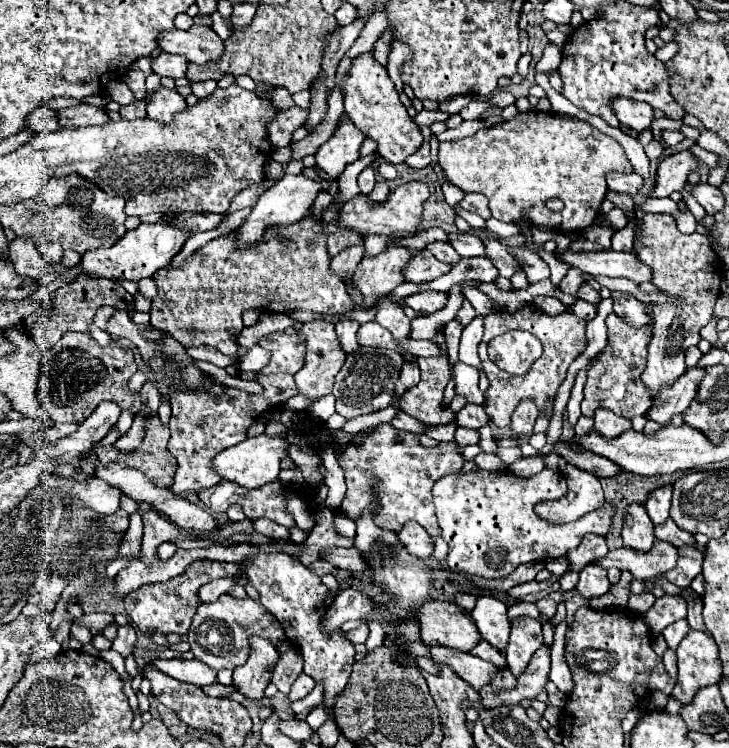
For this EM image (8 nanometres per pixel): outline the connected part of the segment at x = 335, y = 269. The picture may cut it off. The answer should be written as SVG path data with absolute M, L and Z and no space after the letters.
M362 244L360 246L350 246L350 248L346 248L344 252L340 252L338 256L332 258L330 272L336 274L336 276L340 276L340 278L352 276L354 268L360 264L362 256L364 256L364 246Z

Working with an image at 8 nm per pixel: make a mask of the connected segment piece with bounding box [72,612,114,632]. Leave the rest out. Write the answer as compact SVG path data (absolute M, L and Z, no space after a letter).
M92 612L92 614L82 614L78 618L72 618L72 624L78 624L78 626L86 626L86 628L96 628L98 632L108 624L112 622L112 614L102 614L102 612Z

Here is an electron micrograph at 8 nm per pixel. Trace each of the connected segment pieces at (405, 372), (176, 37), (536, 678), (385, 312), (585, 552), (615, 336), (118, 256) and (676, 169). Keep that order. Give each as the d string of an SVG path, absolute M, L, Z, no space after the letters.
M404 364L402 366L402 372L400 372L400 378L398 378L398 384L396 384L396 398L392 400L392 404L398 402L398 396L402 396L406 390L410 390L412 386L416 386L420 382L420 370L418 370L418 364Z
M194 24L190 30L172 30L158 36L160 48L170 54L180 54L192 64L208 64L224 54L224 42L208 28Z
M542 644L530 658L526 672L518 678L514 692L500 692L494 694L492 686L482 688L482 700L490 704L490 708L502 706L502 704L520 704L522 700L536 700L540 692L546 692L546 682L550 676L550 646Z
M382 296L382 300L378 300L376 322L382 328L386 328L396 342L410 338L410 318L404 314L400 304L386 300L386 296Z
M586 534L582 538L582 542L568 552L568 560L572 566L576 566L576 570L582 570L586 564L592 564L594 560L600 560L608 554L608 546L604 536L598 534Z
M608 314L606 318L608 326L608 344L602 352L598 352L590 360L588 380L584 386L584 400L582 400L582 414L592 416L594 410L606 408L612 410L618 416L624 416L632 420L634 416L644 416L646 408L650 408L650 394L646 392L646 386L640 380L640 374L646 364L646 346L650 344L652 328L636 328L630 326L622 316Z
M138 224L134 230L128 230L114 246L110 248L96 248L90 250L86 254L82 254L82 260L78 266L61 274L61 278L50 285L42 286L38 292L32 294L29 299L40 301L41 297L45 297L46 293L57 290L70 284L79 274L96 274L102 278L110 278L110 280L132 280L132 282L140 282L142 278L154 276L154 272L158 272L160 268L168 266L172 256L180 252L184 240L188 238L186 232L180 232L174 226L168 224Z
M690 150L666 156L658 166L656 190L652 196L664 198L664 196L670 196L674 190L682 192L682 186L686 184L688 174L698 168L700 168L700 160Z

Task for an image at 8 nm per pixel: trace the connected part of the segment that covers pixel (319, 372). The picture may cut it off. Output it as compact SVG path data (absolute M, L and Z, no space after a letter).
M320 320L306 322L300 330L296 330L296 334L304 334L304 338L306 338L306 342L304 342L304 346L306 346L304 366L294 376L296 388L298 388L298 394L304 394L312 402L316 402L318 398L332 392L334 378L340 372L346 354L338 348L338 338L336 338L336 332L334 332L334 324L330 324L330 322L320 322Z

